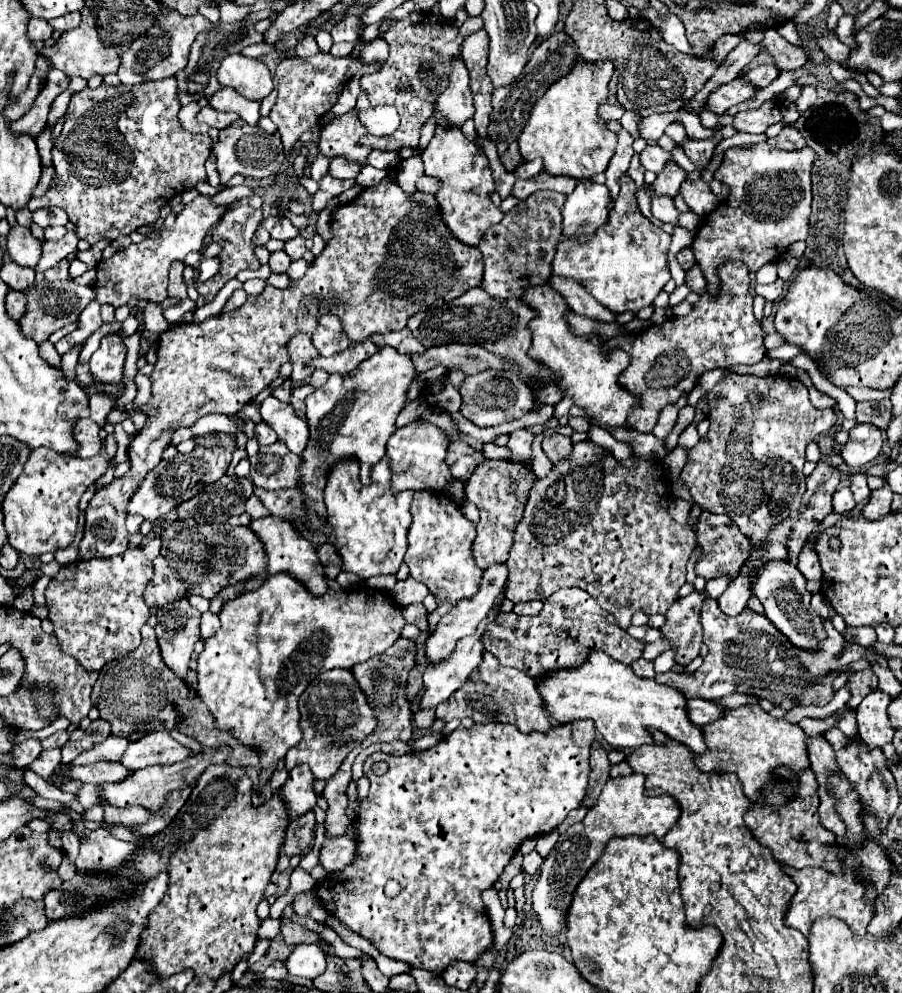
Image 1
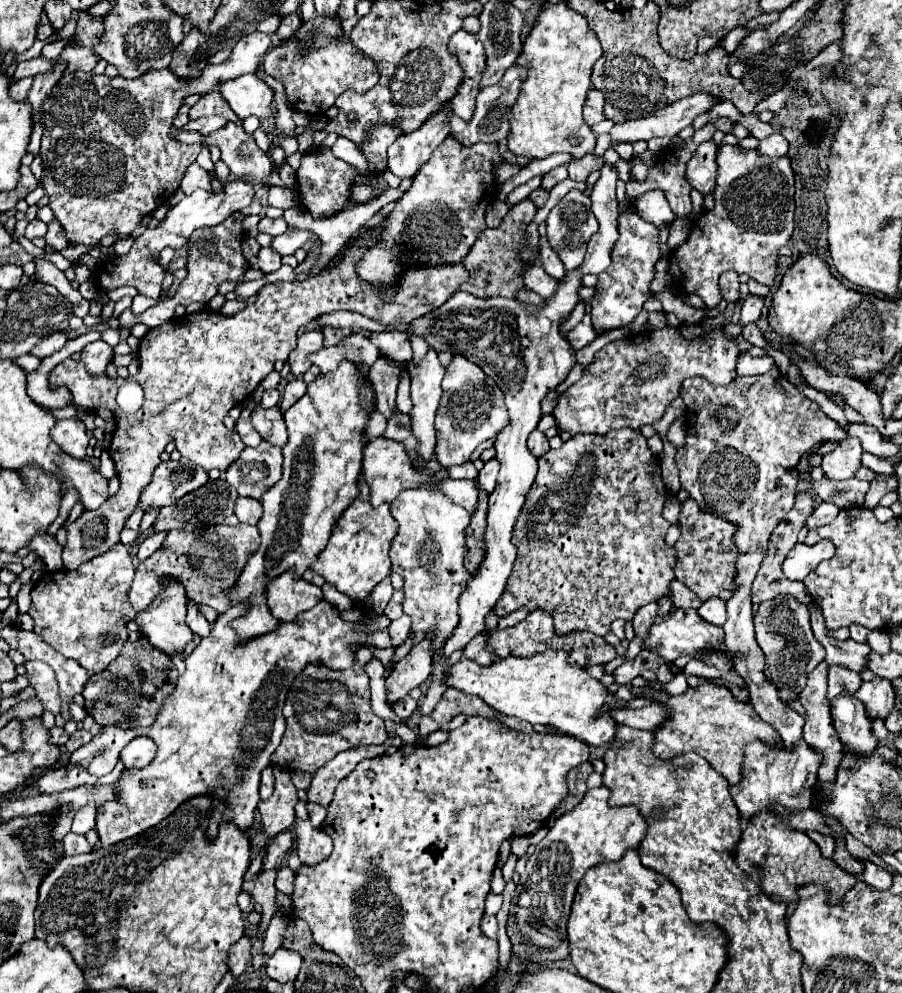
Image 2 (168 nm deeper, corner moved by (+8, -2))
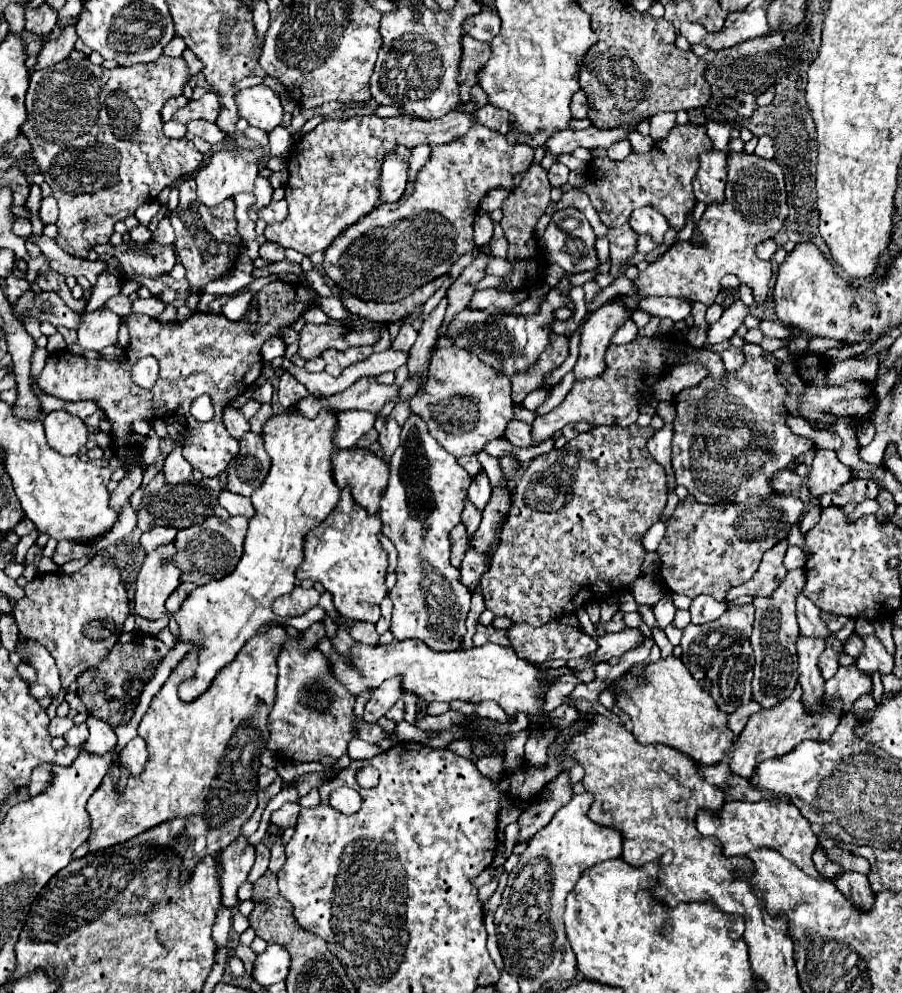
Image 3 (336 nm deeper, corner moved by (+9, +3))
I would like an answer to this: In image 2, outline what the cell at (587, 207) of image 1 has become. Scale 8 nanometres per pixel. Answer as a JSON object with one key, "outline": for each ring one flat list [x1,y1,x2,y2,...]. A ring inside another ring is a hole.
{"outline":[[570,191,548,215,548,243,550,247,558,253,560,261,564,263,564,267,570,271,570,269,576,269,580,267,582,259,584,259,584,253,586,253,586,245,590,241,590,237,598,231,598,223,596,223,596,217,592,215,592,209,590,209,590,197,586,197,582,191]]}

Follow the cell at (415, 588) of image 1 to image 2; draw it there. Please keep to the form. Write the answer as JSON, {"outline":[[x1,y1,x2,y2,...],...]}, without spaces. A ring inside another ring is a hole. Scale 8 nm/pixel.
{"outline":[[394,591,394,595,392,595,390,603,388,603,388,605,386,605,386,609,384,609,384,615,386,615,390,621,394,621,394,619,402,617,402,607,400,607,402,599,404,599,404,593,402,593,402,591]]}

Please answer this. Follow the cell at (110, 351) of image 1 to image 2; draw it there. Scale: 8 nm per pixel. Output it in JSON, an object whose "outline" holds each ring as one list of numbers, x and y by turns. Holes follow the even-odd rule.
{"outline":[[94,341,94,343,88,343,88,345,82,349,80,355,82,355,82,361,84,361,86,367,88,367,88,373,94,375,94,377,98,377,98,375,104,375,106,365,108,365,108,361,112,359,114,351,112,351,112,347,110,347,108,343,104,343,104,341]]}

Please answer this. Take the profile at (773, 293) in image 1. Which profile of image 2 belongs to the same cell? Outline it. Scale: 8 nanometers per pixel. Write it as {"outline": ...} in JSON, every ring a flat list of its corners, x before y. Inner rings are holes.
{"outline":[[748,295,748,299,742,303,742,311,740,311,740,325,748,325,752,321,758,321,760,313,764,307,764,299,762,297,754,297]]}

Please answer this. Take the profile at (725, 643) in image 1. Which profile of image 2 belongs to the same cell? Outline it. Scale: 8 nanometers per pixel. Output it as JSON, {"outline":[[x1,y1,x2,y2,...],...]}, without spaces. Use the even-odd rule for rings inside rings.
{"outline":[[676,609,674,613,670,613,668,617,664,617,662,621,654,623,648,631,648,637,644,641,644,647,652,653,656,653,663,658,677,659,677,655,692,655,692,657,700,657,700,651,704,651,704,647,714,647,724,643,724,631,722,627,704,623,696,609]]}

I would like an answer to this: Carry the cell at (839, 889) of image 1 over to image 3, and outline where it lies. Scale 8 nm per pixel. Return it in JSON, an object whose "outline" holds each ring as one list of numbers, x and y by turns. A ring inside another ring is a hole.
{"outline":[[763,800,763,802,725,802,719,814,707,814,699,812,697,816,697,830,703,836,715,836,719,838,723,846,725,856,739,856,749,854,759,848,769,848,785,856,787,860,795,862,805,874,823,878,823,874,817,872,813,864,813,850,819,846,817,836,811,828,811,822,803,818,797,806,781,802,781,800]]}

